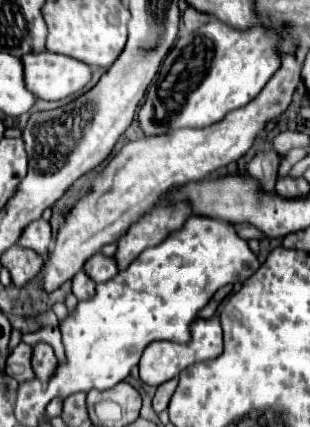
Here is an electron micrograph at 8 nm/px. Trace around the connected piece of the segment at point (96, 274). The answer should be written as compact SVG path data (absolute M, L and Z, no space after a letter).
M96 253L94 257L90 257L86 265L84 265L84 271L86 271L96 283L108 281L108 279L112 279L112 277L118 273L116 259L114 259L114 257L106 257L106 255L102 255L102 253Z

